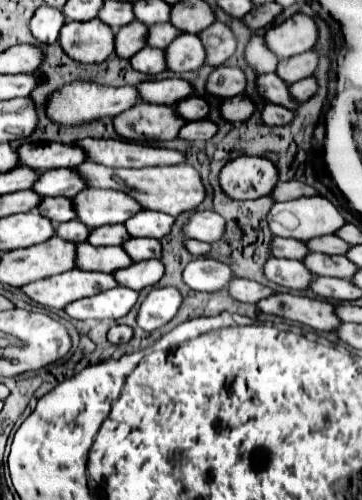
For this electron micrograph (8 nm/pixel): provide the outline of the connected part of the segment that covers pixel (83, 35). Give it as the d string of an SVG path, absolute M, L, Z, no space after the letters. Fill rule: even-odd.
M93 18L87 22L67 22L61 28L59 44L69 58L83 64L95 64L113 54L113 36L113 28Z

